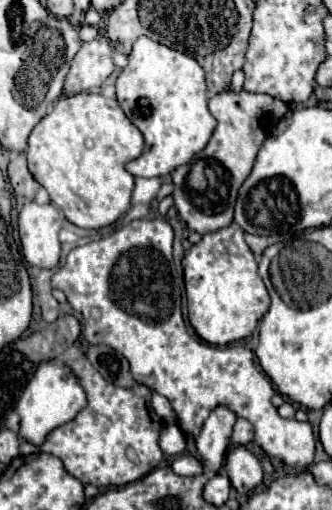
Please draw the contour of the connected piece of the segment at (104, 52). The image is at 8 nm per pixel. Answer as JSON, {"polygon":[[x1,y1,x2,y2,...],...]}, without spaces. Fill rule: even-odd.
{"polygon":[[98,34,90,42,82,42,80,50,76,52,66,82,64,94,78,94,98,88,112,72,114,72,114,48,110,42]]}

